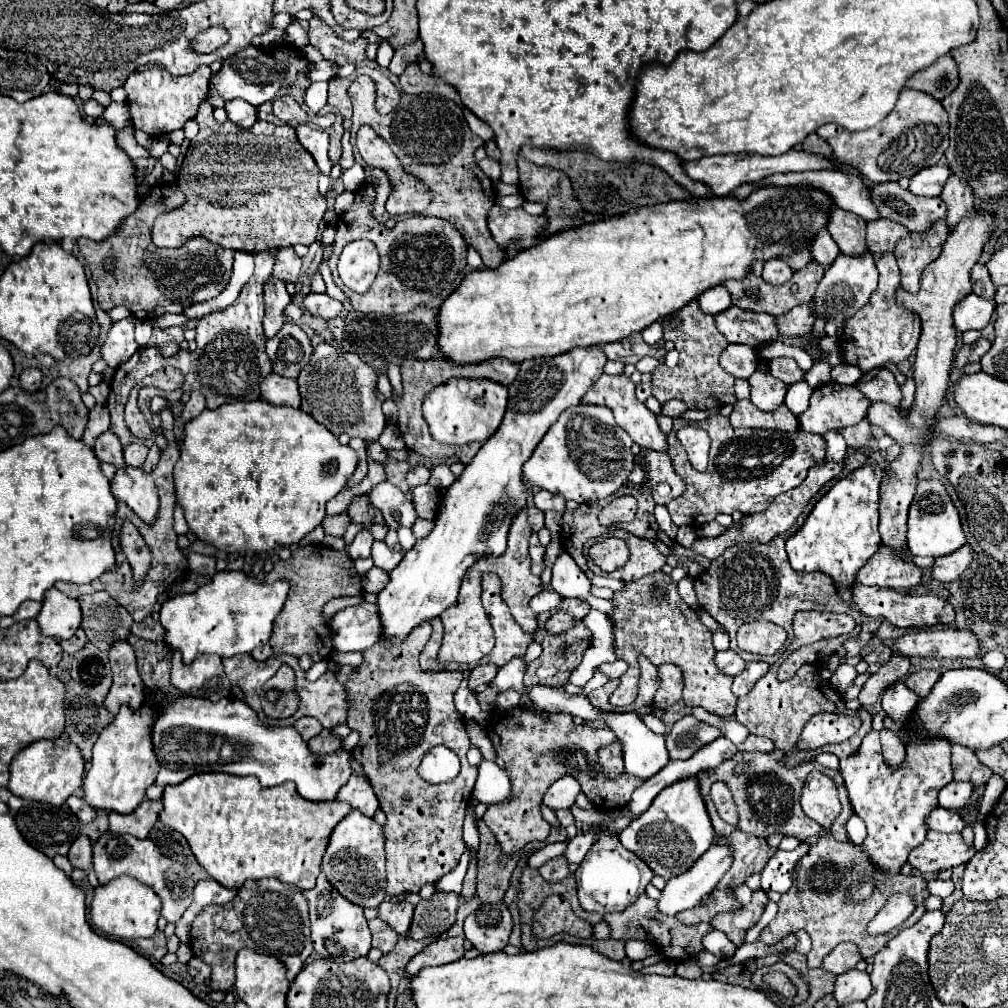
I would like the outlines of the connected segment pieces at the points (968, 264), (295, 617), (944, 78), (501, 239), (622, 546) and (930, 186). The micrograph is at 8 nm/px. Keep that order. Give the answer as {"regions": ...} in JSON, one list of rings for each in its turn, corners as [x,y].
{"regions":[[[[974,212],[972,216],[964,218],[954,232],[948,236],[942,254],[932,260],[920,278],[920,290],[918,294],[904,292],[900,286],[896,292],[898,306],[916,312],[922,318],[922,336],[916,348],[916,362],[914,362],[914,382],[916,382],[916,396],[914,404],[908,410],[908,420],[914,424],[914,428],[922,428],[922,432],[932,432],[930,428],[930,416],[936,416],[940,406],[946,400],[946,394],[950,390],[950,368],[952,368],[952,356],[956,346],[956,330],[952,324],[952,308],[956,302],[966,298],[972,292],[970,284],[970,270],[978,262],[982,254],[982,246],[988,240],[988,232],[992,228],[992,218],[988,214]]],[[[310,544],[304,548],[296,548],[292,558],[286,562],[278,562],[274,570],[266,576],[266,582],[286,580],[290,584],[288,598],[280,616],[274,620],[274,630],[266,646],[252,650],[256,660],[266,660],[272,654],[292,654],[300,658],[302,654],[310,654],[314,662],[328,656],[330,628],[322,618],[322,606],[336,596],[360,596],[362,594],[362,576],[354,568],[352,556],[346,550],[334,550],[320,544]]],[[[946,54],[938,58],[930,68],[916,72],[910,82],[906,82],[906,86],[930,94],[936,100],[944,100],[958,86],[958,66],[954,58]]],[[[494,204],[488,212],[490,234],[500,246],[508,246],[512,240],[522,240],[520,248],[530,248],[538,238],[542,238],[544,226],[544,216],[530,216],[522,208],[508,210]]],[[[606,538],[602,542],[596,542],[594,546],[590,546],[588,550],[588,556],[594,560],[594,564],[606,564],[608,570],[606,572],[612,572],[620,566],[626,564],[630,552],[628,552],[628,546],[624,540],[618,540],[618,538]]],[[[930,166],[918,172],[910,180],[910,192],[916,196],[940,196],[946,180],[950,178],[950,168],[946,166]]]]}

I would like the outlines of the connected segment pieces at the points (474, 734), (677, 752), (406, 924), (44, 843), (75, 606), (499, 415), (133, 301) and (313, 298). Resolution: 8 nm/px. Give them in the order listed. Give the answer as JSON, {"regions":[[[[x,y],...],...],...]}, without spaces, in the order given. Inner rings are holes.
{"regions":[[[[466,720],[466,732],[468,732],[470,742],[482,752],[482,756],[484,756],[486,760],[494,760],[494,756],[496,756],[494,746],[492,746],[492,742],[488,740],[484,728],[482,728],[476,720]]],[[[684,716],[666,734],[666,746],[668,746],[672,760],[676,760],[676,758],[686,760],[698,748],[702,748],[702,744],[710,744],[718,736],[722,736],[722,732],[718,728],[704,724],[704,722],[696,720],[694,716]]],[[[408,900],[402,902],[382,902],[378,906],[378,918],[388,922],[398,934],[406,934],[412,922],[414,906]]],[[[26,800],[24,806],[16,812],[14,818],[16,818],[16,826],[18,826],[20,834],[24,836],[24,840],[28,844],[32,844],[36,850],[40,850],[42,854],[46,854],[48,858],[54,858],[58,854],[66,856],[70,846],[72,846],[72,842],[80,834],[80,820],[74,816],[74,812],[70,812],[68,804],[52,806],[52,804]]],[[[56,588],[46,590],[46,600],[38,614],[40,632],[52,638],[70,638],[82,622],[78,600],[62,594]]],[[[452,378],[436,386],[424,400],[422,412],[430,426],[434,440],[450,446],[464,446],[470,442],[484,444],[502,424],[508,402],[508,388],[492,380],[472,380],[472,378]]],[[[160,192],[144,196],[136,212],[122,220],[118,232],[102,242],[86,238],[78,240],[80,252],[90,266],[92,280],[98,286],[98,306],[104,312],[110,312],[114,306],[126,306],[140,320],[152,320],[164,312],[180,314],[182,308],[194,302],[216,298],[232,274],[234,250],[226,250],[202,236],[190,238],[180,248],[154,246],[150,232],[158,202],[162,202]],[[112,256],[118,260],[118,266],[112,274],[108,274],[104,272],[102,262]]],[[[310,292],[304,300],[302,306],[306,312],[310,312],[312,316],[318,316],[322,320],[332,320],[342,312],[342,302],[334,300],[328,294],[314,294]]]]}

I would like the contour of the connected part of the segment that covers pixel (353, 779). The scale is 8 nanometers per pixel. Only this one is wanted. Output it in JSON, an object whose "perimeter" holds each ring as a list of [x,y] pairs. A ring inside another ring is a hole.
{"perimeter":[[[350,776],[348,784],[342,786],[342,790],[338,792],[338,800],[340,802],[348,802],[352,810],[360,810],[364,816],[374,818],[376,810],[378,810],[378,798],[372,792],[372,786],[366,778],[358,778],[358,776]]]}

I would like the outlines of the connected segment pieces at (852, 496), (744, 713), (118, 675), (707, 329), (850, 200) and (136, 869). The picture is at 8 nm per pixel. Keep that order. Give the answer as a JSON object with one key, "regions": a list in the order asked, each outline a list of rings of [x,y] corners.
{"regions":[[[[868,464],[838,480],[826,496],[818,500],[804,526],[786,540],[786,552],[792,568],[800,572],[826,572],[834,584],[852,586],[856,572],[880,548],[878,534],[878,484],[882,468]]],[[[776,660],[768,674],[762,676],[754,690],[744,696],[744,698],[738,698],[738,706],[736,706],[736,720],[740,724],[744,724],[752,734],[756,736],[766,736],[770,738],[778,750],[784,750],[786,756],[792,756],[792,758],[810,758],[810,752],[802,752],[802,750],[796,750],[796,744],[800,740],[800,734],[802,734],[802,728],[808,724],[808,720],[818,714],[818,712],[842,712],[842,714],[848,714],[846,706],[844,706],[844,698],[840,692],[836,692],[826,680],[818,678],[812,674],[810,666],[804,664],[796,674],[794,678],[790,680],[784,680],[780,682],[776,672],[778,672],[778,666],[782,664],[782,660]]],[[[118,640],[108,650],[110,664],[112,664],[112,688],[104,700],[108,712],[112,716],[118,714],[122,704],[128,704],[130,710],[138,710],[144,698],[144,682],[136,668],[134,648],[126,640]]],[[[694,298],[686,308],[680,308],[674,316],[680,318],[680,326],[672,328],[668,320],[660,320],[664,326],[664,338],[672,340],[676,350],[680,352],[680,360],[674,368],[668,368],[660,364],[652,372],[652,396],[664,404],[672,398],[678,398],[686,402],[690,410],[702,410],[708,412],[712,408],[724,408],[736,402],[734,394],[734,376],[730,376],[720,364],[718,354],[728,346],[728,340],[718,332],[714,324],[714,316],[702,312],[698,308],[698,298]]],[[[826,170],[826,172],[788,172],[786,176],[770,176],[770,180],[762,180],[758,184],[742,184],[742,188],[736,188],[732,192],[732,196],[736,200],[744,200],[750,192],[754,192],[754,188],[758,186],[810,186],[810,188],[818,188],[820,192],[826,192],[828,196],[832,196],[830,200],[834,200],[834,204],[842,210],[850,210],[858,216],[862,216],[864,220],[876,220],[880,214],[876,212],[876,206],[872,204],[870,200],[870,194],[868,194],[868,186],[864,186],[864,182],[858,178],[858,176],[852,176],[852,174],[846,174],[846,172],[840,172],[840,170]]],[[[106,832],[94,842],[94,872],[100,884],[108,884],[112,878],[128,874],[138,882],[150,886],[162,900],[162,916],[166,922],[176,922],[182,918],[184,910],[192,904],[194,880],[190,880],[186,868],[166,858],[152,840],[140,840],[128,834],[112,834]]]]}

